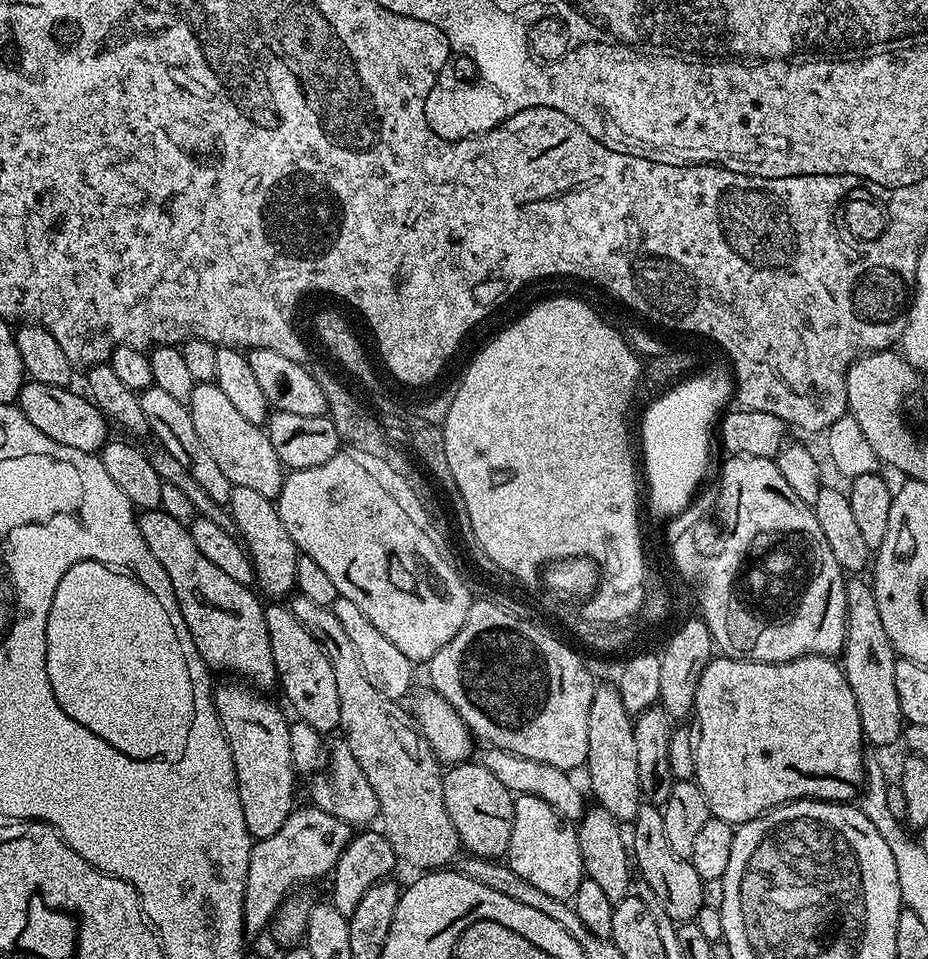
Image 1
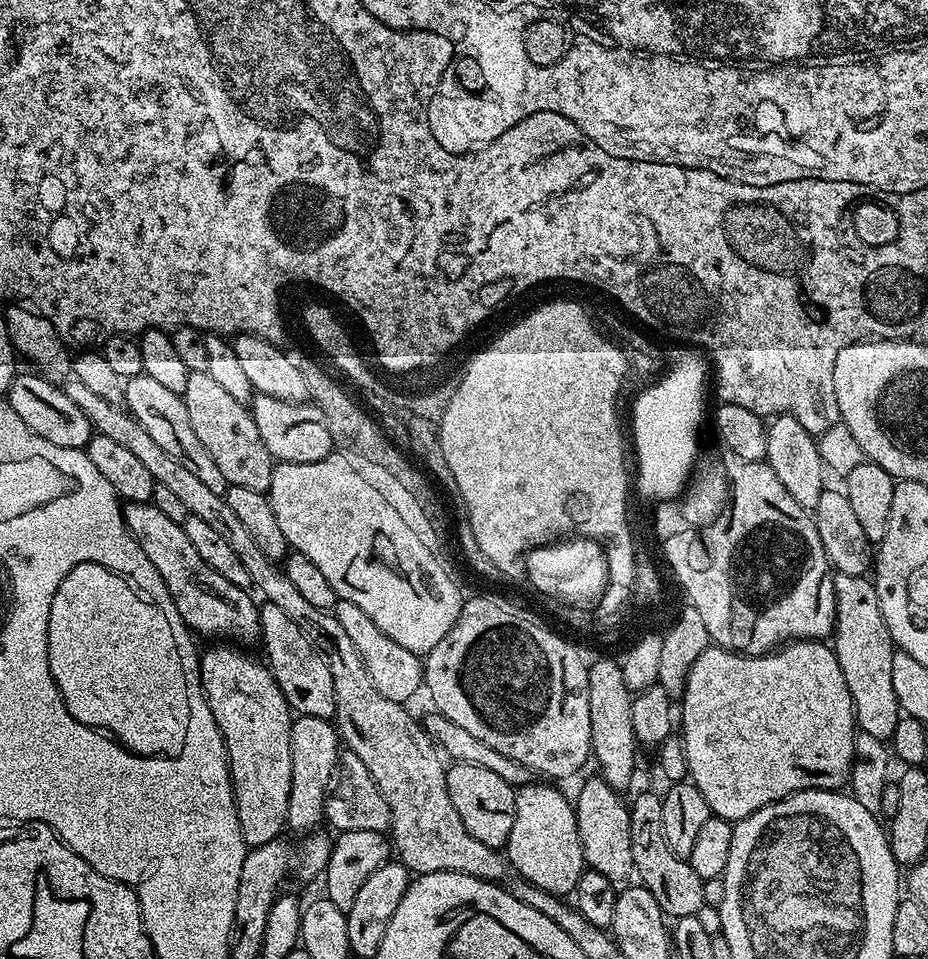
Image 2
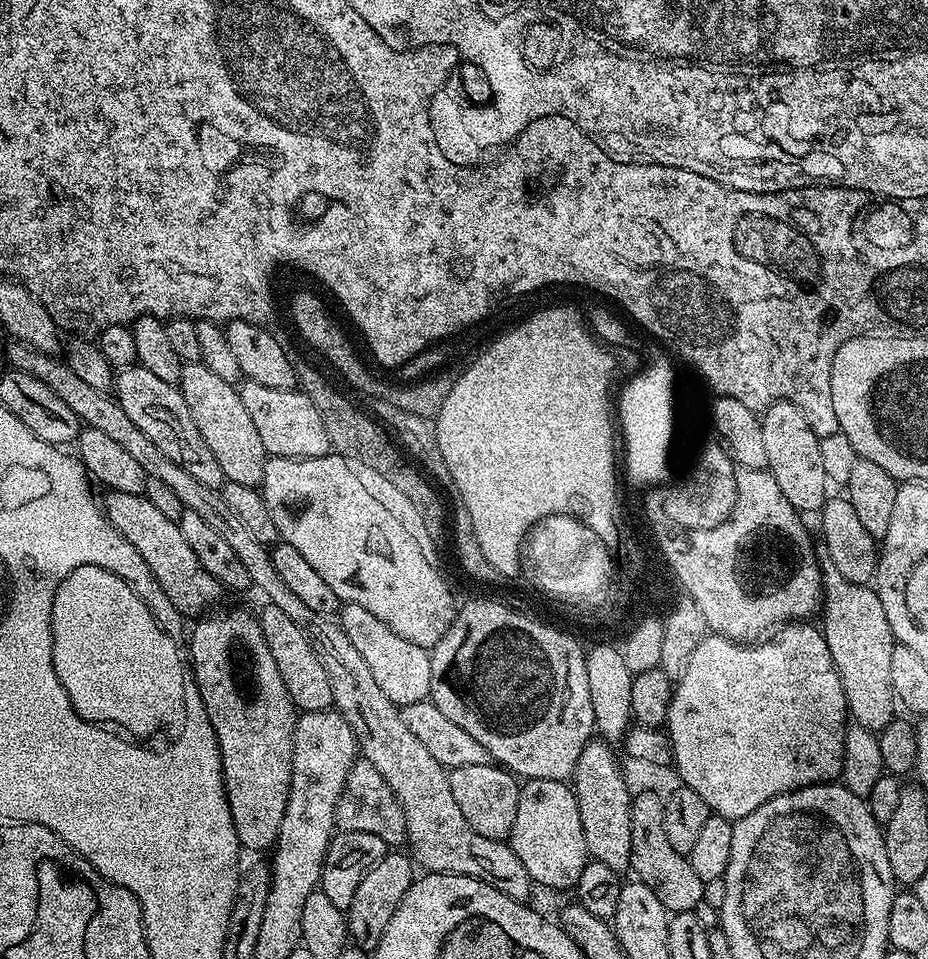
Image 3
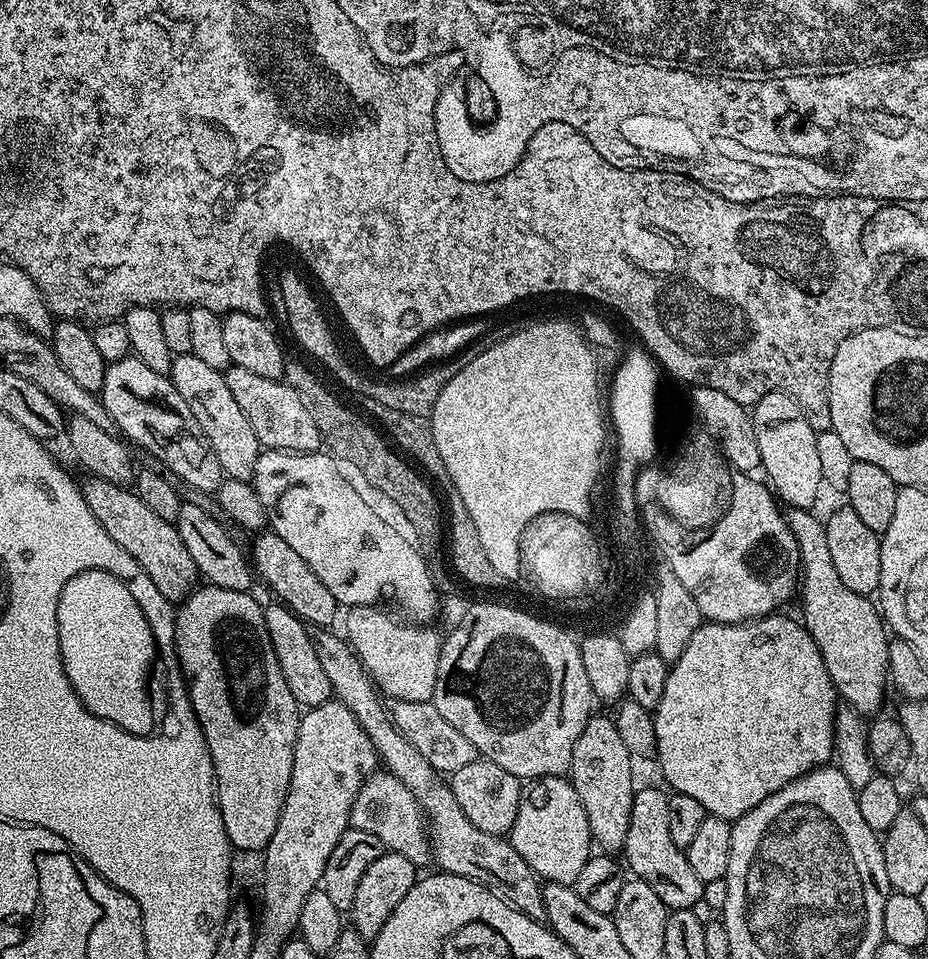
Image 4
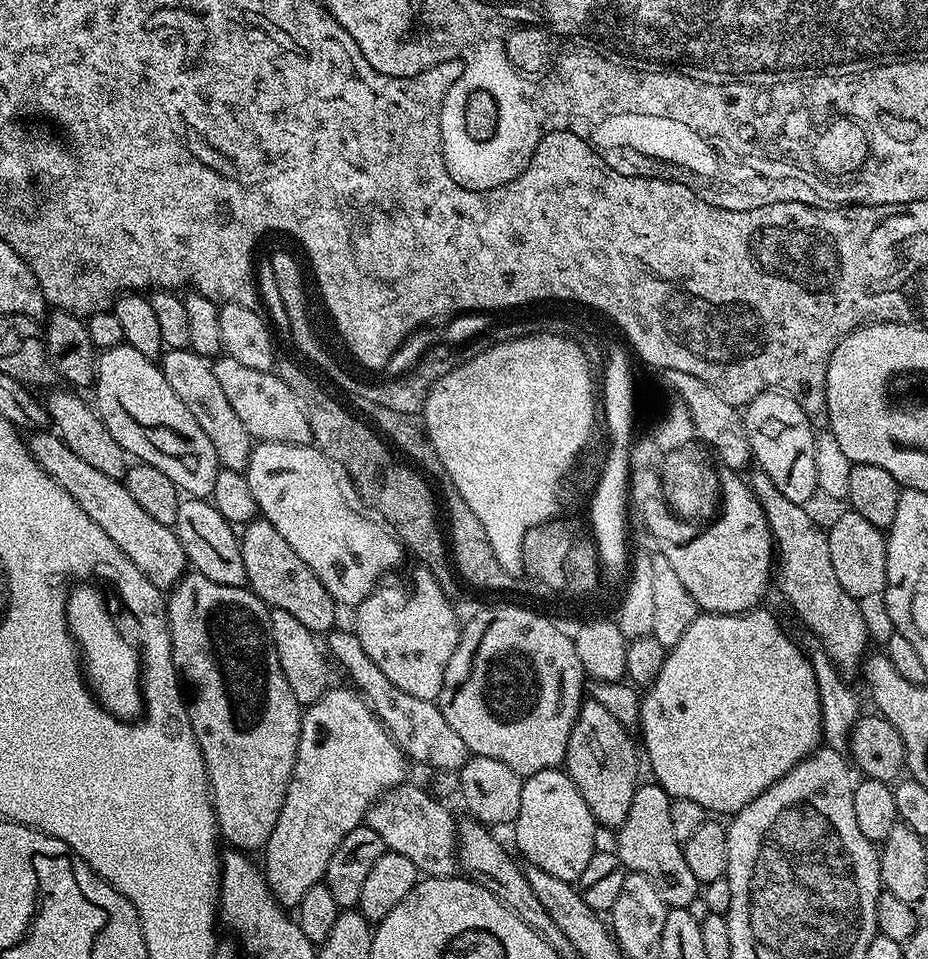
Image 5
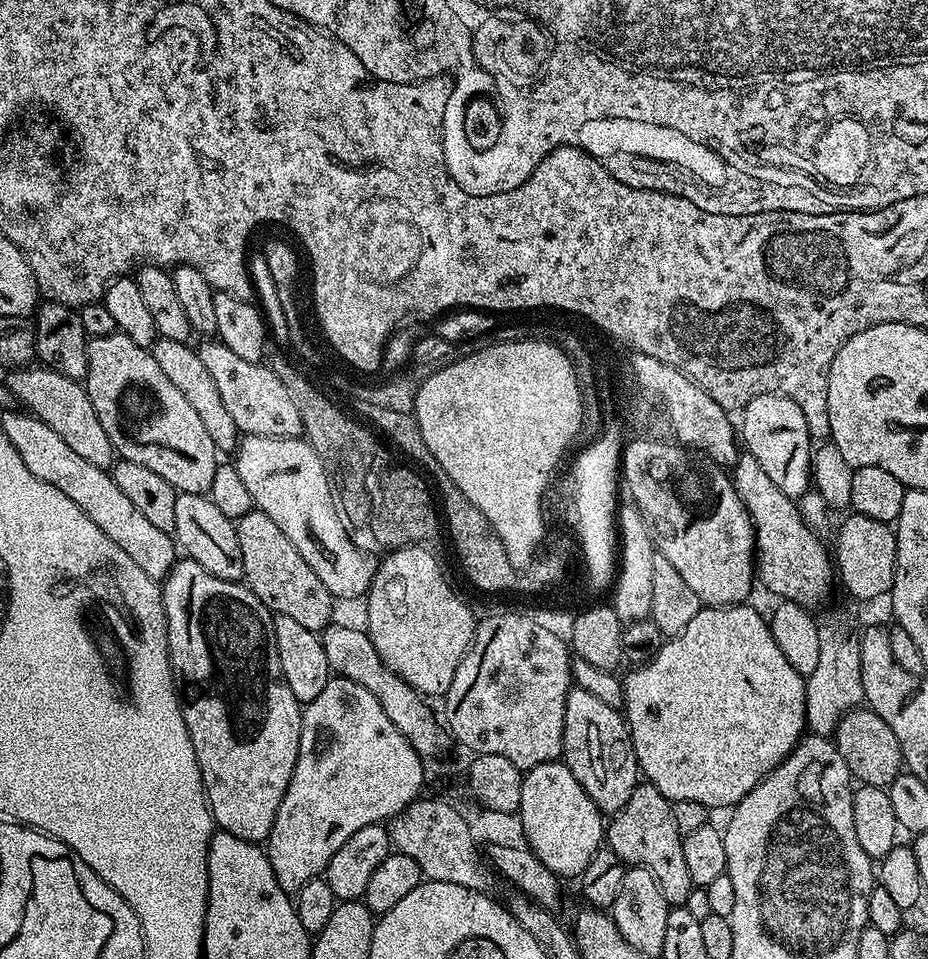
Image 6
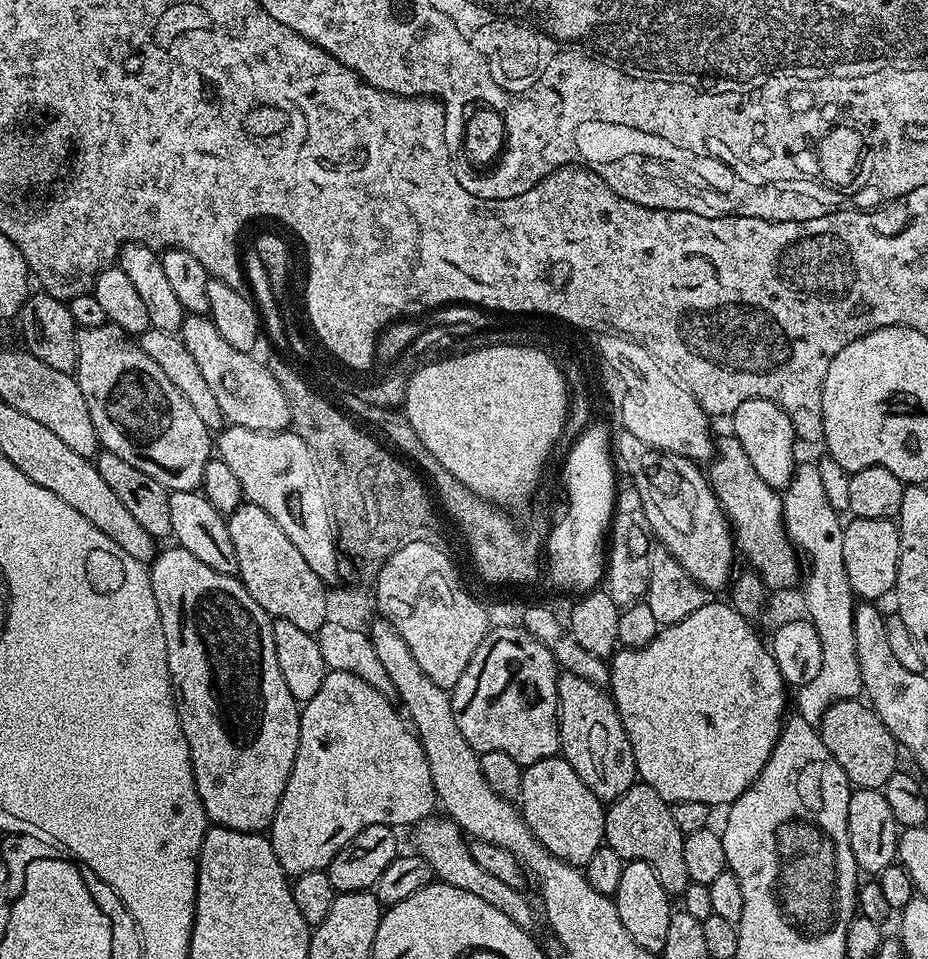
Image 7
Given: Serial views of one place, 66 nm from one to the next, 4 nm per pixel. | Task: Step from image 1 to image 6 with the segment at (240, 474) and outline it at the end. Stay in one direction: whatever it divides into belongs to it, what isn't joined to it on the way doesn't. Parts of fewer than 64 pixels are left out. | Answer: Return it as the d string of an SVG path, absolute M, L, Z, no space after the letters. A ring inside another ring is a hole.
M157 339L150 351L154 362L158 362L162 374L166 374L166 378L179 390L182 398L186 398L186 402L190 402L190 407L198 413L202 426L206 426L206 430L210 433L210 439L213 440L217 453L235 453L242 433L234 426L234 418L230 418L230 413L226 411L222 397L218 394L218 386L214 386L214 378L210 378L206 366L202 366L199 351L195 347L191 348L192 346L188 342Z

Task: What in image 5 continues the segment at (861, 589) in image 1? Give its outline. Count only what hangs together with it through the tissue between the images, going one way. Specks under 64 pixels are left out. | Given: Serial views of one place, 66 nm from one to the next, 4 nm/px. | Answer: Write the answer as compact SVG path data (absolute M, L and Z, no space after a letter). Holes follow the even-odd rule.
M759 470L753 471L753 476L750 476L750 487L752 493L756 495L758 498L758 502L762 506L762 510L766 514L766 522L770 526L770 530L772 531L772 542L774 545L775 555L778 557L778 584L780 580L780 592L782 595L788 599L788 604L790 607L796 611L796 616L801 620L802 623L805 624L806 627L809 628L810 631L813 632L814 635L820 639L820 644L822 647L823 655L827 656L829 660L832 661L833 664L836 665L837 668L840 669L841 673L849 674L848 672L852 672L861 667L866 659L866 653L869 651L868 648L868 620L864 617L864 612L862 609L861 601L855 600L853 596L850 594L846 594L846 590L842 590L842 582L838 582L837 576L834 574L834 565L830 563L830 542L828 541L827 531L822 527L819 528L816 525L816 520L811 516L807 511L809 510L803 504L795 504L794 502L790 502L790 498L786 498L786 494L782 494L782 490L778 490L778 486L774 486L774 482L770 482L770 478L765 474L765 472L761 472Z

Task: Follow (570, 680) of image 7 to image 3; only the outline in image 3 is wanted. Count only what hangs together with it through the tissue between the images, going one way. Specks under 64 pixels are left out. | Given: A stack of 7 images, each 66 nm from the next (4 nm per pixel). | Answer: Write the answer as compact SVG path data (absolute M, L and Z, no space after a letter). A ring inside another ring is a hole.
M599 738L589 740L582 750L570 777L570 787L576 793L578 814L582 814L582 834L586 838L589 857L610 870L624 874L632 862L630 850L630 810L633 793L628 792L624 772L609 745Z

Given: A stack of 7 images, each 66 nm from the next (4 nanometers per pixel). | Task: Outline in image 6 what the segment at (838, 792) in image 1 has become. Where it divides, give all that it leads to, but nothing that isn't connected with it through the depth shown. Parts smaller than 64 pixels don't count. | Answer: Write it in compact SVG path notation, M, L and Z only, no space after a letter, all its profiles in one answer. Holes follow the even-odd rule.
M745 602L742 604L729 604L727 606L704 606L701 607L698 614L694 614L694 618L686 626L686 630L682 630L674 637L665 639L659 650L654 654L654 658L647 662L641 663L632 673L627 677L623 677L622 683L624 686L624 707L622 709L623 715L628 721L628 732L632 735L632 745L634 746L634 754L636 760L640 763L640 771L643 779L647 783L653 784L665 798L670 801L685 800L686 802L702 802L702 806L706 806L709 810L716 810L716 808L731 809L742 798L746 798L746 794L750 794L750 790L754 790L754 786L758 786L758 782L762 782L765 776L769 776L788 755L794 751L797 742L802 739L806 732L806 725L804 722L804 715L806 714L806 686L804 685L805 677L798 674L798 670L794 670L794 666L790 666L790 662L786 662L786 654L782 654L782 650L778 650L778 642L774 642L772 637L772 630L767 619L764 620L751 608L751 603Z

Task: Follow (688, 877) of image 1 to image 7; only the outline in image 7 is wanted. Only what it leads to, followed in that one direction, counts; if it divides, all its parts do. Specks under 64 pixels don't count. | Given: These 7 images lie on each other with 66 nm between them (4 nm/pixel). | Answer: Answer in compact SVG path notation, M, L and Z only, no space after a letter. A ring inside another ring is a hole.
M637 782L626 794L611 801L604 813L604 844L622 859L646 862L658 874L658 882L669 894L683 894L689 886L686 857L682 855L685 833L674 826L669 801L664 800L648 784Z

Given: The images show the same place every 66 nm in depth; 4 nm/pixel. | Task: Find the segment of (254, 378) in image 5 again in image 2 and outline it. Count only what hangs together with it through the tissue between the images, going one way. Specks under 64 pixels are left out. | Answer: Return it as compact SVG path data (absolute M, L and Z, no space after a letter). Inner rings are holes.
M253 395L250 401L250 411L258 434L266 444L273 461L282 464L305 464L306 462L318 462L326 458L334 450L330 438L330 426L326 426L326 414L311 402L295 404L294 402Z

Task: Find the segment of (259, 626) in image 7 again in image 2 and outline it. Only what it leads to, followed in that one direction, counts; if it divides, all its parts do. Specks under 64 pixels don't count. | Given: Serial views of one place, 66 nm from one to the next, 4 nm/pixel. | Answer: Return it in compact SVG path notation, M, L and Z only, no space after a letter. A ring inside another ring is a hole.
M231 643L213 644L216 645L200 656L200 686L227 746L243 840L249 847L265 845L277 839L287 825L292 777L290 730L294 712L267 663L259 664Z

